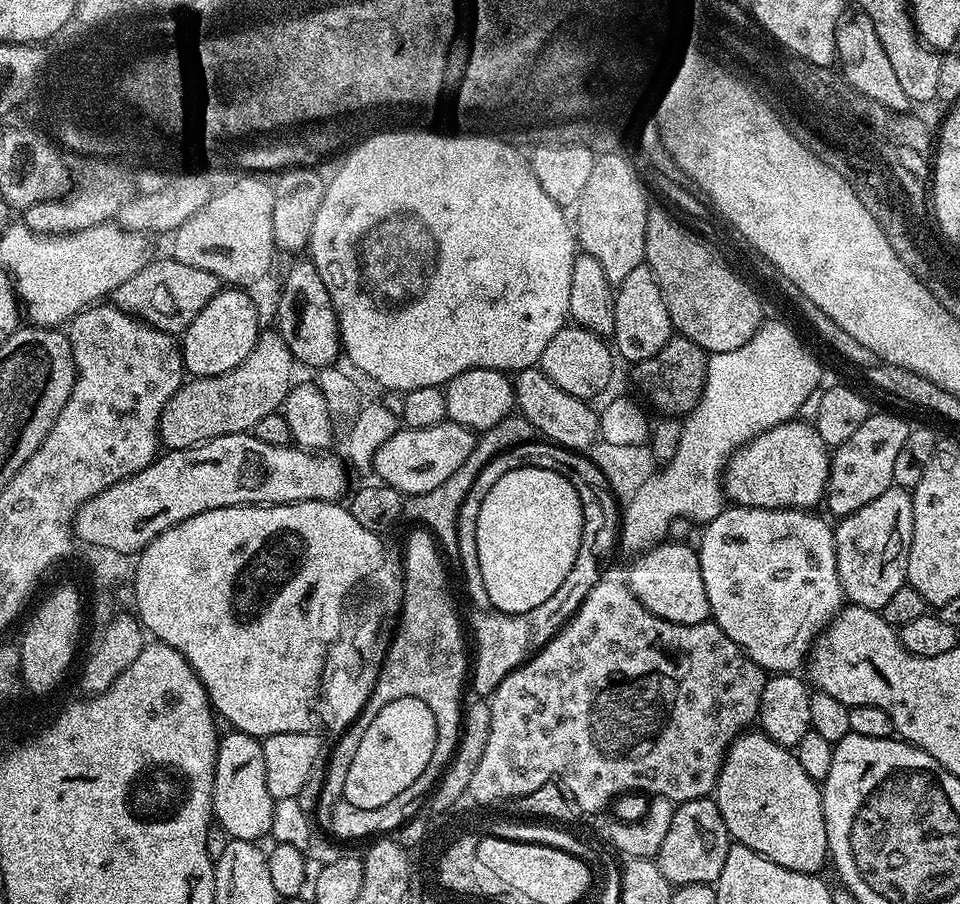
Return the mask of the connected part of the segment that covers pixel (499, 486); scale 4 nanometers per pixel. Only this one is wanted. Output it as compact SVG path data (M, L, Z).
M519 468L510 470L498 478L494 486L490 486L490 494L482 498L482 508L478 513L477 554L474 557L475 567L482 570L482 581L485 583L489 605L498 612L524 612L542 606L551 601L553 594L568 581L570 566L574 566L574 558L578 558L578 546L582 542L582 502L578 502L578 490L570 486L570 482L562 474L545 468Z

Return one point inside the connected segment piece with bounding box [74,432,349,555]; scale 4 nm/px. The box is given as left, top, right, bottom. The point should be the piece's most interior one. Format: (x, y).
(236, 470)

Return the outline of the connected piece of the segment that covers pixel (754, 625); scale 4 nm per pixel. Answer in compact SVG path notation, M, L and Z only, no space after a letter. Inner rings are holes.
M739 506L725 507L708 524L703 525L698 543L698 555L700 557L700 569L702 570L702 582L706 586L706 598L710 602L712 611L711 619L726 634L726 638L733 640L741 650L756 661L756 665L763 668L768 674L792 674L805 667L812 651L812 645L816 643L821 632L832 623L835 616L845 607L846 597L840 579L838 578L838 562L836 561L836 538L833 525L827 524L817 513L812 510L798 508L741 508Z

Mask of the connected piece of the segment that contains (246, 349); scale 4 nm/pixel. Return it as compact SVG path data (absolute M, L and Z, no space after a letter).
M224 286L221 287L217 296L210 298L210 302L206 302L206 306L202 306L198 318L194 318L194 322L190 322L188 329L182 333L185 373L191 374L193 377L226 374L227 371L232 371L239 366L242 360L254 350L256 340L262 331L262 324L260 324L259 314L256 313L256 304L248 295L249 293L245 289Z

